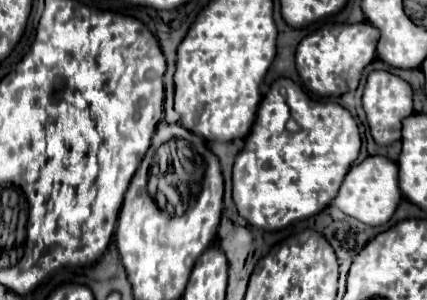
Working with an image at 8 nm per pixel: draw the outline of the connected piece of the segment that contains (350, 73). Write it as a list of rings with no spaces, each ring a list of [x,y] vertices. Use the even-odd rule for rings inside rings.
[[[332,23],[324,25],[318,31],[306,35],[296,49],[296,69],[304,81],[304,85],[322,97],[334,95],[340,97],[346,91],[354,91],[358,87],[362,69],[376,55],[376,41],[380,31],[368,23]]]

